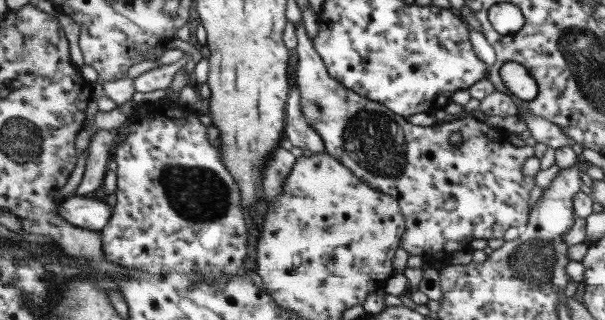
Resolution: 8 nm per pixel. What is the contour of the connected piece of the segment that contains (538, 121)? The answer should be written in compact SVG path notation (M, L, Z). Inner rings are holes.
M523 111L522 118L531 131L531 137L533 137L537 143L546 144L555 150L557 150L557 148L563 148L563 146L569 146L573 148L579 156L580 153L583 152L583 148L575 143L569 136L566 136L557 124L539 115L535 115L535 113L531 113L531 111Z

